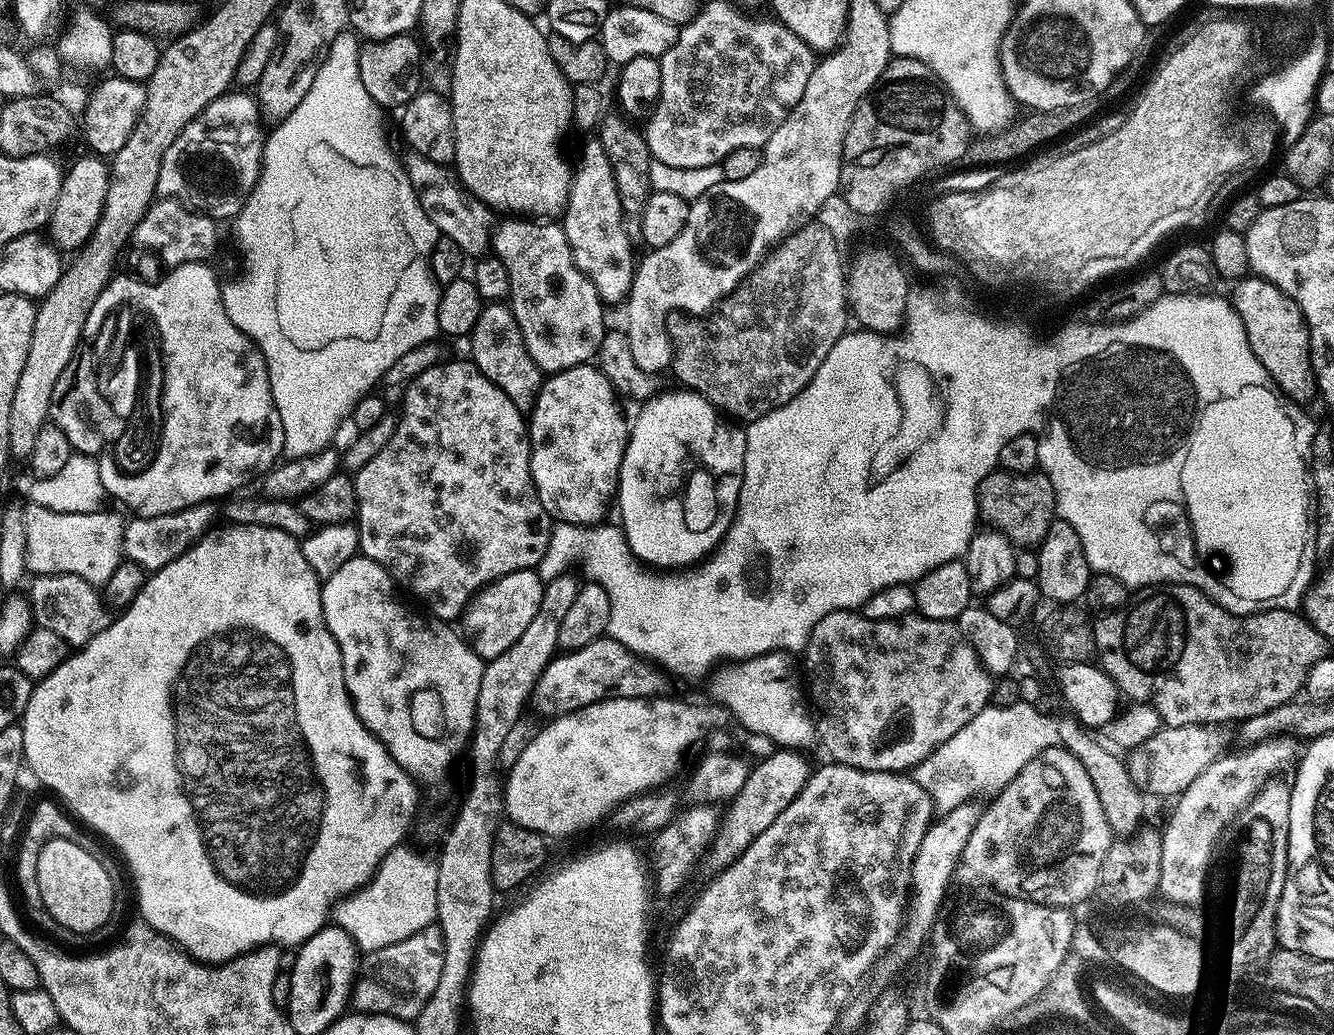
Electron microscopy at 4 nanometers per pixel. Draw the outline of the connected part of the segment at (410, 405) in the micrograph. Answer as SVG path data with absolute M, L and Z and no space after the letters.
M448 358L445 359L442 364L436 364L433 368L422 370L422 374L418 374L413 380L408 381L403 392L404 405L402 405L401 408L398 408L396 429L390 438L390 442L386 442L386 446L382 446L382 450L378 450L376 457L370 462L366 462L366 466L362 466L354 476L354 483L356 486L356 520L358 521L358 527L360 529L360 552L366 558L370 558L374 562L381 564L382 567L392 575L393 581L395 581L401 589L409 588L409 590L429 608L427 611L431 613L435 619L452 622L455 621L455 616L457 619L457 617L463 613L468 605L468 601L471 600L484 585L492 584L498 578L502 578L506 574L514 574L518 570L536 568L542 562L542 554L546 554L546 546L550 546L550 534L554 527L554 521L552 515L546 510L546 506L542 506L542 502L538 498L536 487L532 481L532 471L530 470L532 443L528 441L528 425L526 423L525 413L520 412L518 406L514 406L514 402L510 402L510 398L506 398L506 394L502 394L502 390L498 390L498 386L494 386L494 382L490 382L490 378L486 378L486 374L482 374L482 370L478 370L478 366L472 363L471 359L464 358L464 360L452 360L452 358Z

